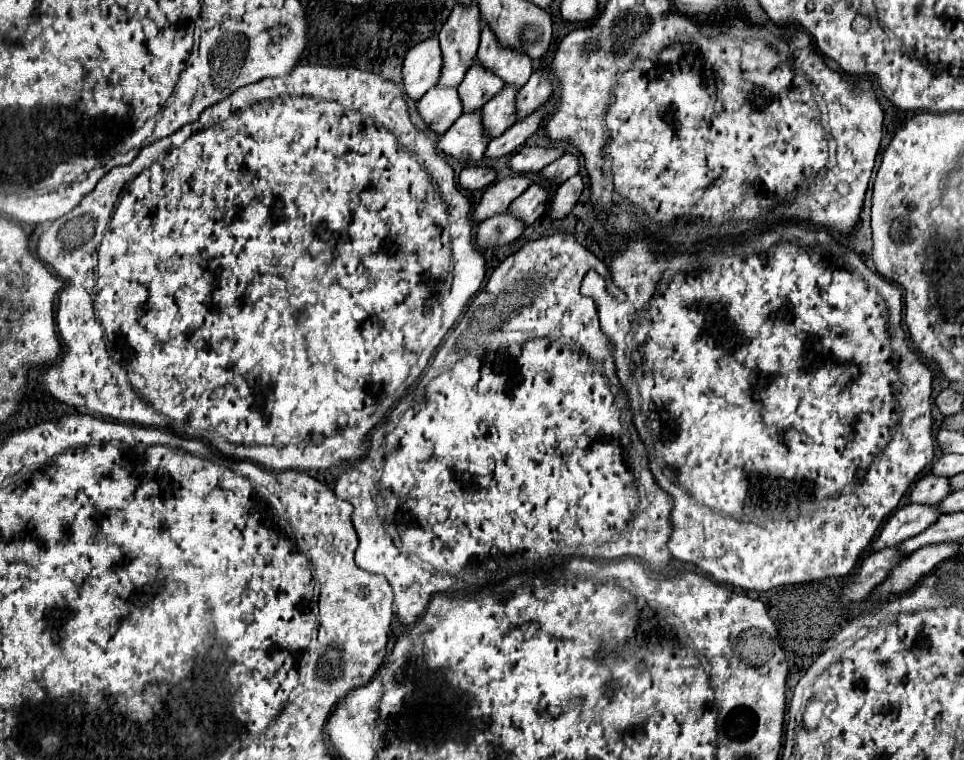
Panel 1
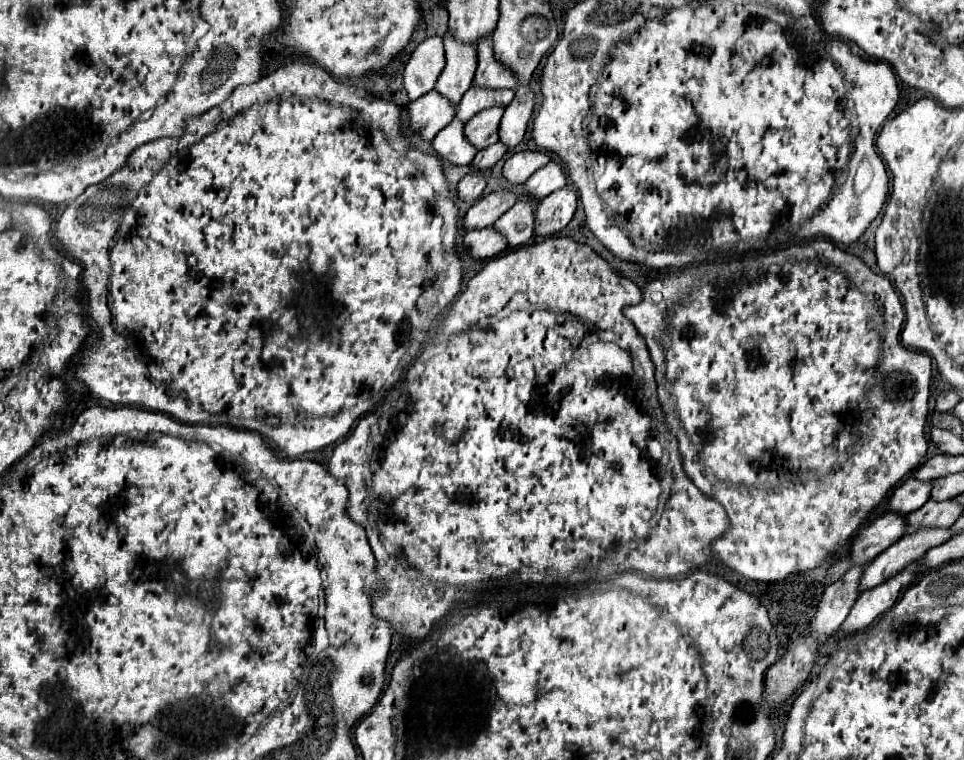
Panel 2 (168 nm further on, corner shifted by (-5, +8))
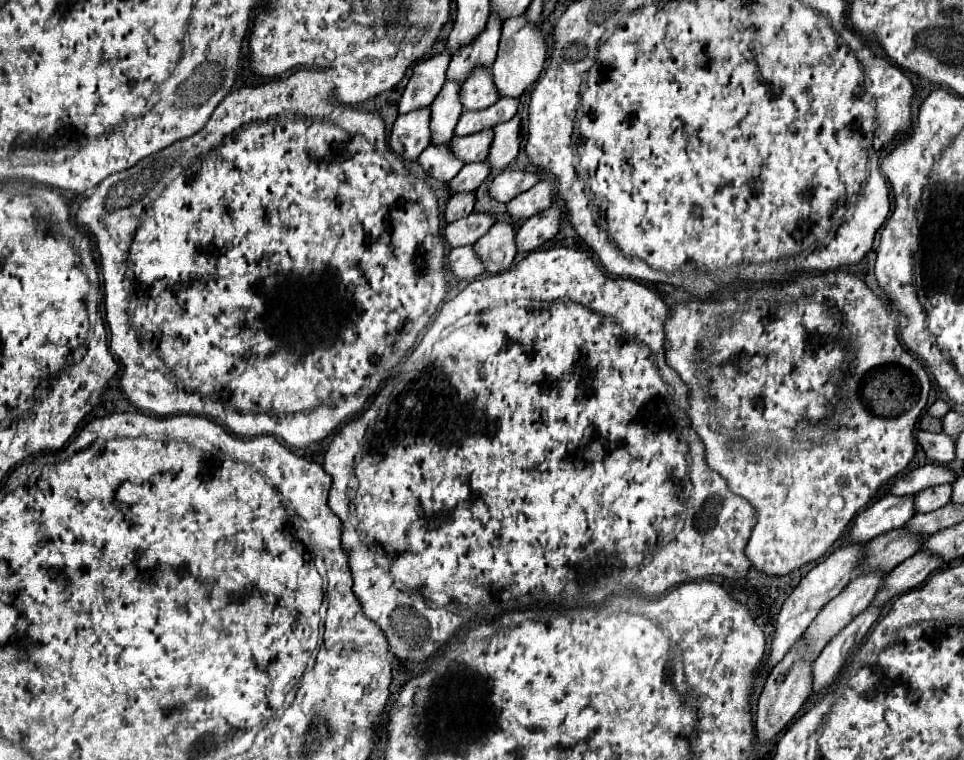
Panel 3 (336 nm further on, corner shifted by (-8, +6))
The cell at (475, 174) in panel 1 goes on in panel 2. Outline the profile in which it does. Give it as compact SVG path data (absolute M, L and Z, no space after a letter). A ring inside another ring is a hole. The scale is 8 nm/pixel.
M471 172L471 174L467 174L461 182L459 182L459 186L457 186L457 196L459 196L459 200L465 200L465 202L475 202L481 194L483 194L483 190L485 190L485 178L483 178L483 174L481 172Z

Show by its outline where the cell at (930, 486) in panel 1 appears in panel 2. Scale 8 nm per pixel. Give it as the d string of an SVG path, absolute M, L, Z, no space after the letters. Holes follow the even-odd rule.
M915 478L905 480L897 490L887 500L887 512L897 512L897 514L909 514L919 510L927 500L929 500L929 488L931 482L921 482Z

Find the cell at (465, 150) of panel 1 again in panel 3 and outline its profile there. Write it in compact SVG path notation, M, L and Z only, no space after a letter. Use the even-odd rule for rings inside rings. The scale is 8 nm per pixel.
M430 144L420 156L418 162L424 166L424 170L434 176L436 180L444 180L450 182L464 166L464 162L460 158L456 158L452 154L450 144Z

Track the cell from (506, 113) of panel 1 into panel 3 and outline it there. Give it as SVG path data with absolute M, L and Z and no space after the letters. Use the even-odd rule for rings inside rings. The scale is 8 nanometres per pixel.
M480 130L476 134L470 134L470 136L464 136L464 138L454 136L450 140L450 148L464 162L486 160L490 144L492 144L492 134L494 134L494 130Z

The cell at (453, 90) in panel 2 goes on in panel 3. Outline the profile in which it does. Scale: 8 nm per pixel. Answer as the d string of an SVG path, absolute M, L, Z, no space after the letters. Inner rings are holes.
M446 80L440 94L430 104L430 110L432 110L432 120L430 120L432 144L444 144L454 136L456 122L462 114L460 82Z

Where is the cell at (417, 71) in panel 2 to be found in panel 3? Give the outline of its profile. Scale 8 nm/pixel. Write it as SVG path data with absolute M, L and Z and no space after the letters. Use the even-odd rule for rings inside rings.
M442 50L440 54L420 60L414 66L408 86L400 100L400 114L406 114L410 110L432 104L432 100L440 92L442 84L446 82L448 62L450 62L450 54L446 50Z

